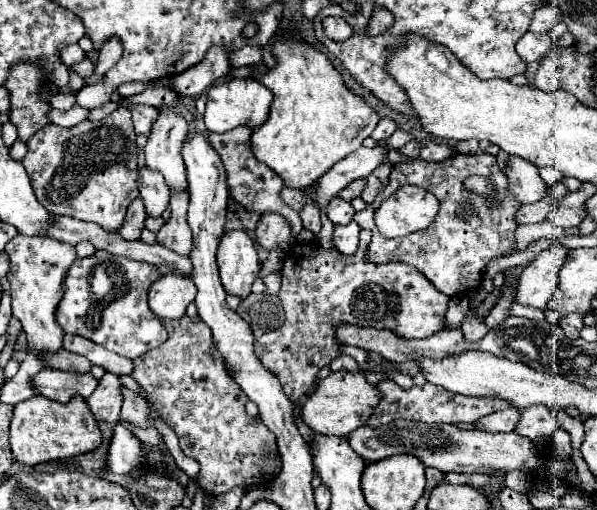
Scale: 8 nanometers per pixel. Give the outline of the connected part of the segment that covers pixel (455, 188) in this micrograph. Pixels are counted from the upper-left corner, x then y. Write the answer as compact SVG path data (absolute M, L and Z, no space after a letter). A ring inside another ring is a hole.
M476 153L476 155L454 155L440 163L428 163L422 159L414 159L410 163L402 163L394 167L394 173L390 175L390 183L374 203L370 203L364 211L358 211L354 215L354 221L362 227L372 231L372 241L366 251L366 261L374 265L386 265L386 263L408 263L416 267L440 293L448 297L466 295L472 289L476 289L482 283L482 275L486 265L496 257L506 257L514 251L516 239L514 233L518 229L516 213L520 209L520 203L508 193L508 177L498 167L496 157L488 153ZM472 175L482 175L492 181L496 187L496 199L500 199L498 207L490 209L486 207L486 201L478 195L470 195L464 191L464 179ZM404 185L416 185L426 191L430 191L440 201L440 211L436 221L424 229L416 231L398 239L386 239L380 235L374 213L382 201L392 197L400 187Z

